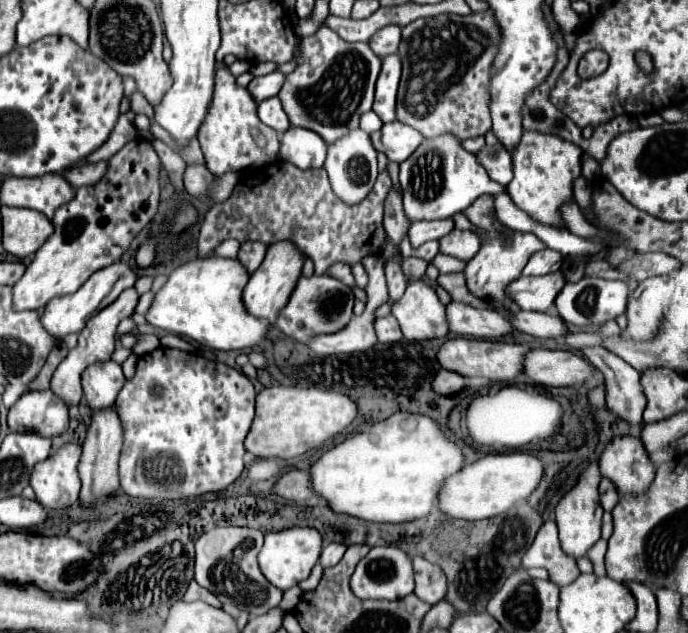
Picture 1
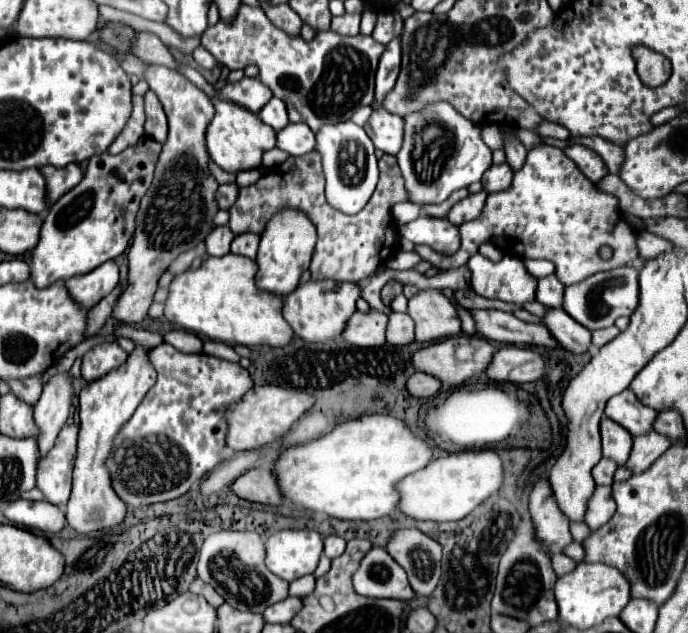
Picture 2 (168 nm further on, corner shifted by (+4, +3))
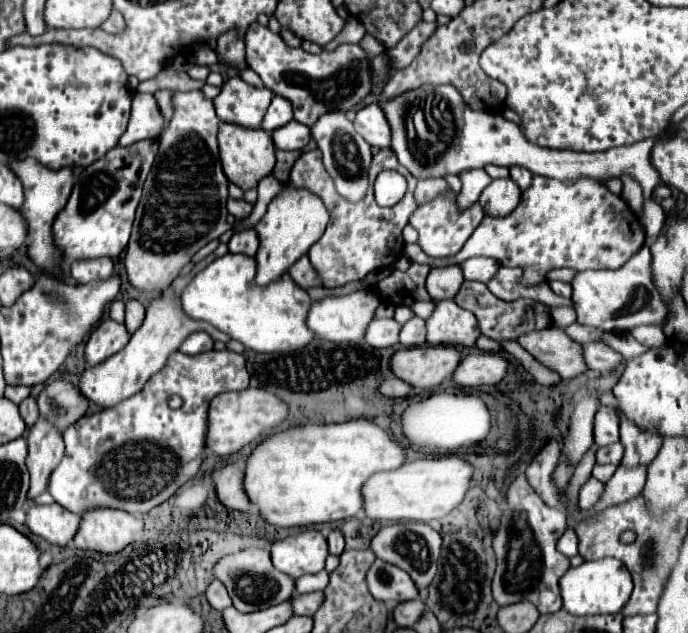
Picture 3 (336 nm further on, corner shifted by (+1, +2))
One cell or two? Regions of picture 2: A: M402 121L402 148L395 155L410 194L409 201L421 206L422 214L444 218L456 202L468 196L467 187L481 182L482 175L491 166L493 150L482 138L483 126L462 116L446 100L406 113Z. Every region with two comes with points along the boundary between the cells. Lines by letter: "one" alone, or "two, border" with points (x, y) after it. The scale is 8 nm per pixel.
A: two, border (466, 188), (455, 189), (442, 201), (424, 203), (421, 206)

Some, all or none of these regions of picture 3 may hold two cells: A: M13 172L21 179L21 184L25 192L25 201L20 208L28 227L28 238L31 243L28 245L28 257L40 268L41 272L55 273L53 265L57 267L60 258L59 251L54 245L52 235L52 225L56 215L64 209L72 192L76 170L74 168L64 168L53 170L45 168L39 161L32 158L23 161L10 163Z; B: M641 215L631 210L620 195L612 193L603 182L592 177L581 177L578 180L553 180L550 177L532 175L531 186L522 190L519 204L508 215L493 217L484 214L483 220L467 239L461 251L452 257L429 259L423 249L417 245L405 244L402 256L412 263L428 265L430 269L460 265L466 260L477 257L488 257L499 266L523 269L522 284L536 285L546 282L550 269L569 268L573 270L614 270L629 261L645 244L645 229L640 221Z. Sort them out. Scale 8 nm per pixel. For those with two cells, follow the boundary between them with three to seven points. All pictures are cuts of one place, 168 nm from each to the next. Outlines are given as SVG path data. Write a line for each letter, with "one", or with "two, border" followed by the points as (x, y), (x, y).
A: one
B: one

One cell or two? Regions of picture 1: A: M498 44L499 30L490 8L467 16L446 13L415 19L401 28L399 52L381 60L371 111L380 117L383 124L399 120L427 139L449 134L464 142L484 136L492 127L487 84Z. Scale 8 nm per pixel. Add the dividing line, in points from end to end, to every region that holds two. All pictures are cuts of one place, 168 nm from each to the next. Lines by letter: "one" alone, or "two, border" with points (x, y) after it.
A: two, border (397, 53), (400, 59), (400, 77), (395, 105), (397, 119)

